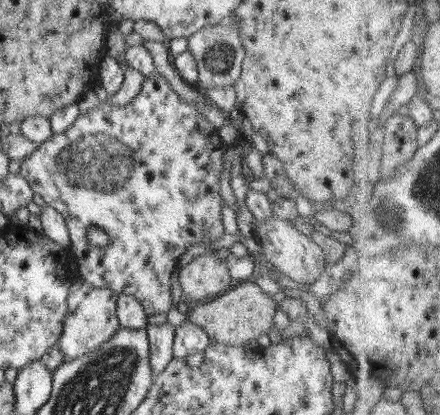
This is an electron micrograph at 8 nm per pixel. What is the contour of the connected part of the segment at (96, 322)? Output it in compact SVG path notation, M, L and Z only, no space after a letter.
M74 279L67 295L67 310L63 330L57 341L63 363L74 361L91 351L96 351L106 339L112 337L120 328L117 318L117 297L119 293L108 288L94 287L88 282Z

